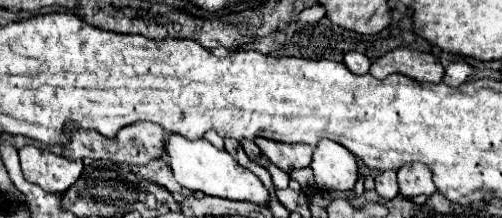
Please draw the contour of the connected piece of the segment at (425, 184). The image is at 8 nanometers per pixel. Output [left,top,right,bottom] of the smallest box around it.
[397,164,437,198]

